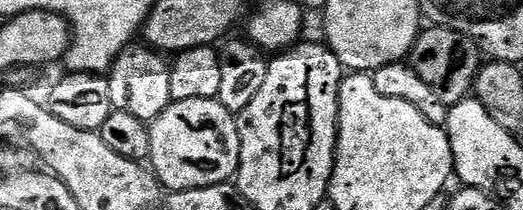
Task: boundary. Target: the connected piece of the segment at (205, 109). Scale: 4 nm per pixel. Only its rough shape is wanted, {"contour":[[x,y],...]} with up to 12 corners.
{"contour":[[219,99],[173,101],[149,126],[168,191],[231,182],[236,117]]}

